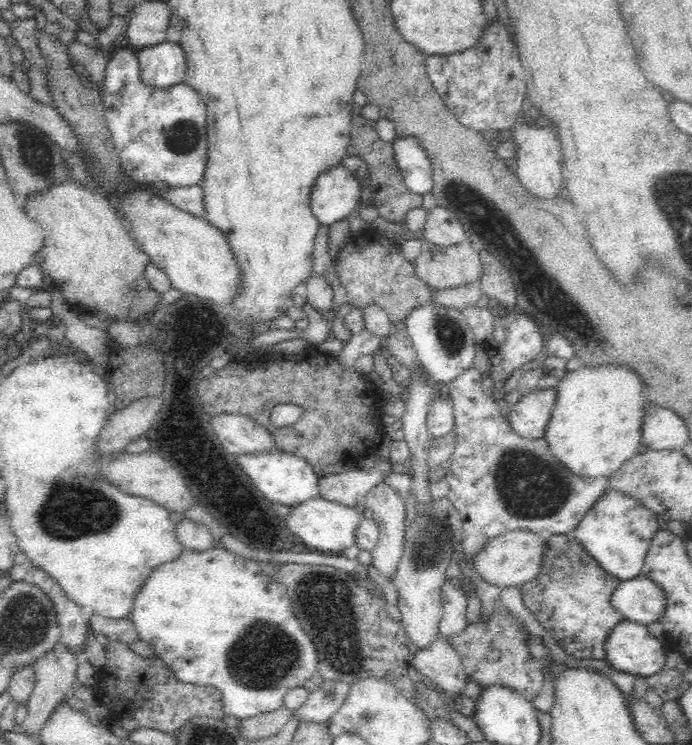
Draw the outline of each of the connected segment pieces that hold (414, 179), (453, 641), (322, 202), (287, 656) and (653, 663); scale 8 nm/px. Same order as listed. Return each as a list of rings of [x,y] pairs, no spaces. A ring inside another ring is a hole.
[[[413,137],[396,138],[391,145],[394,149],[397,166],[408,186],[408,189],[418,195],[431,193],[433,188],[433,169],[427,154]]]
[[[500,599],[494,603],[493,608],[486,620],[479,617],[476,622],[467,622],[461,631],[447,640],[448,645],[458,653],[470,681],[476,682],[483,689],[494,686],[510,688],[526,701],[533,702],[544,687],[544,665],[531,654],[530,630],[518,616],[514,616],[510,608],[502,606]]]
[[[342,163],[318,176],[311,193],[311,210],[319,224],[331,226],[348,218],[360,202],[362,188],[358,176]]]
[[[212,548],[206,552],[192,552],[183,549],[183,552],[174,562],[166,562],[158,566],[150,574],[148,580],[140,594],[138,594],[138,602],[134,612],[129,616],[130,620],[136,625],[140,639],[150,644],[151,650],[154,650],[155,656],[158,656],[165,664],[174,670],[174,675],[186,684],[194,684],[200,686],[212,686],[220,692],[225,705],[226,715],[231,715],[239,720],[256,717],[264,712],[272,712],[283,706],[284,697],[290,690],[303,686],[304,682],[312,679],[313,676],[319,674],[318,652],[315,644],[310,639],[310,635],[306,633],[304,627],[300,624],[296,613],[291,606],[290,595],[287,586],[280,580],[272,580],[268,574],[261,571],[260,566],[254,560],[244,559],[238,554],[228,552],[227,549]]]
[[[624,620],[607,641],[606,661],[613,669],[644,678],[666,669],[666,652],[647,626]]]

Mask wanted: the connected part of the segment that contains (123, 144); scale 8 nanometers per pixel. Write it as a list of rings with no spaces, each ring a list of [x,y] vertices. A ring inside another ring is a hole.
[[[116,48],[102,82],[103,119],[121,168],[135,181],[166,182],[170,188],[200,185],[207,160],[207,106],[185,82],[158,88],[142,81],[135,48]]]

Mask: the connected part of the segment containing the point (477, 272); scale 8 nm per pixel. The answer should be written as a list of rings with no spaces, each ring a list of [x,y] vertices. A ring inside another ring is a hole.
[[[469,240],[443,247],[427,245],[414,263],[418,277],[436,290],[478,281],[483,270],[479,250]]]

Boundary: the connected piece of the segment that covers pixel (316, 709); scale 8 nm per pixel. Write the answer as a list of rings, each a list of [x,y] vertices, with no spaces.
[[[324,681],[321,688],[312,691],[309,700],[292,713],[298,715],[300,721],[326,722],[344,705],[352,688],[353,686],[346,682]]]

